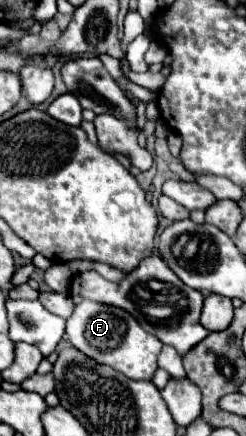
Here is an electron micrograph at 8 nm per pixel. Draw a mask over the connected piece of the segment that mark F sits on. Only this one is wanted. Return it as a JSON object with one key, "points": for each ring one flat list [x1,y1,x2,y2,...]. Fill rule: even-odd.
{"points":[[82,300,74,306,74,312,66,318,66,336,74,348,98,360,98,364,110,364,118,372,130,376,132,380,152,380,158,368,156,356,162,350,162,342,150,336,138,320,122,308,108,306,94,300]]}

